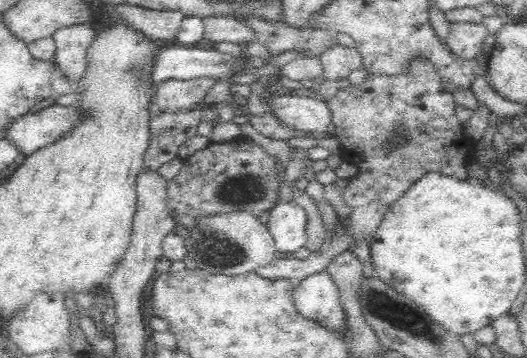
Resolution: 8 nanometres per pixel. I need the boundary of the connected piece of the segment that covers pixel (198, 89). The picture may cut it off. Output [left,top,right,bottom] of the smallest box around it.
[154,77,215,113]

